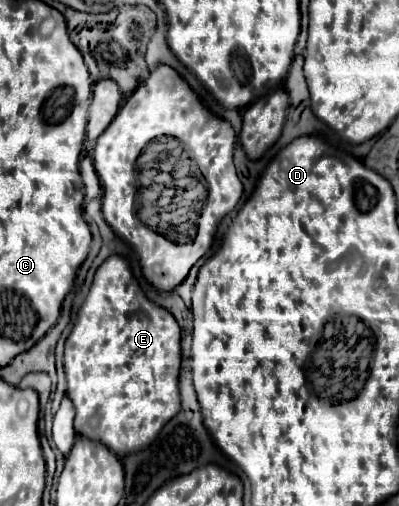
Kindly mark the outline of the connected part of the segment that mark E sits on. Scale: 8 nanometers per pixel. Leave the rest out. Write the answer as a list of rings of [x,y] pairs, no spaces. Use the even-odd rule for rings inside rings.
[[[109,256],[95,272],[95,278],[93,278],[93,284],[91,284],[91,290],[83,302],[83,306],[79,308],[77,312],[77,320],[75,320],[75,326],[65,342],[65,376],[67,376],[67,396],[71,398],[77,414],[75,414],[75,430],[77,434],[81,436],[87,436],[91,440],[99,440],[103,442],[107,448],[111,448],[111,452],[115,452],[117,456],[125,456],[125,454],[131,454],[131,452],[139,452],[141,448],[149,446],[157,432],[161,432],[161,428],[179,412],[181,408],[181,398],[179,398],[179,368],[181,368],[181,328],[175,320],[175,316],[157,306],[153,300],[149,300],[143,292],[143,288],[139,286],[139,282],[133,278],[131,274],[131,268],[127,264],[125,258],[121,256]]]

